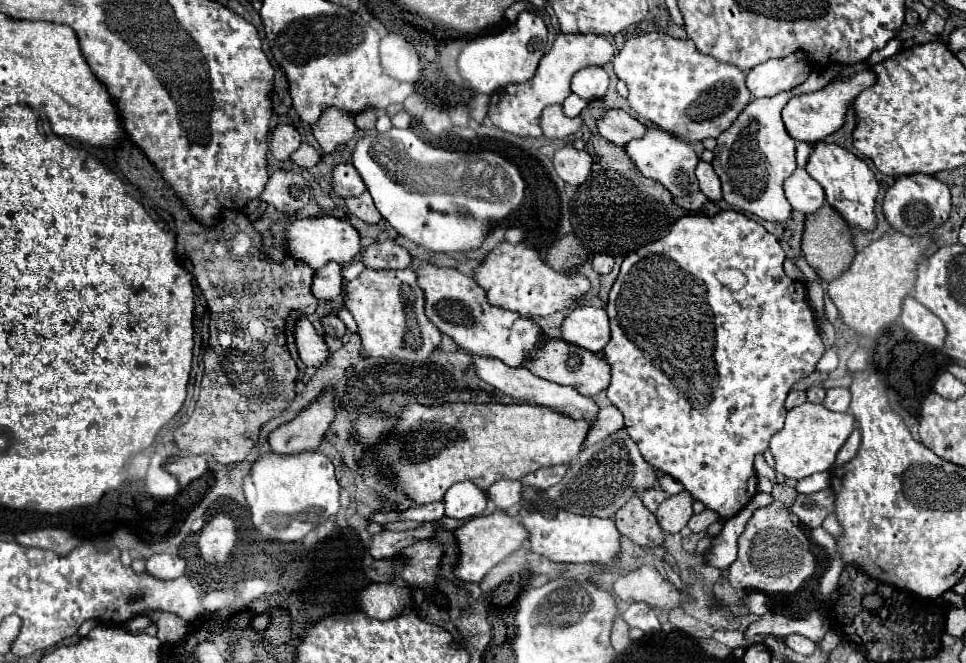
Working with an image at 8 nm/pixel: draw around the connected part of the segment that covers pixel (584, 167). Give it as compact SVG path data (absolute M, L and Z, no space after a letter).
M566 144L554 152L554 168L558 176L574 186L580 186L592 168L592 156L586 150L576 150L572 144Z

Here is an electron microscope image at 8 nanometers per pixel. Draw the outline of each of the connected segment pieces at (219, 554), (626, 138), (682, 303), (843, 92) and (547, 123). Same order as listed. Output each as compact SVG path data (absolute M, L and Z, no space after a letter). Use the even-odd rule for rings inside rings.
M218 514L214 516L200 532L198 548L200 558L212 564L226 562L236 546L236 524L230 516Z
M610 108L606 110L606 114L596 122L596 130L602 138L606 138L608 142L616 144L616 146L626 146L632 138L638 138L644 134L644 126L632 118L630 114L626 114L620 108Z
M724 210L716 216L682 216L674 222L668 236L642 246L640 250L628 254L622 262L620 274L610 290L610 298L606 304L610 326L612 326L612 340L604 348L604 360L612 366L612 380L608 386L608 398L610 402L624 414L624 430L628 436L638 444L644 460L652 464L656 470L662 470L670 474L672 478L680 480L684 488L694 496L694 500L702 502L704 508L716 512L722 520L728 520L736 516L758 492L756 484L756 472L754 472L754 456L758 452L764 452L768 448L770 438L784 426L786 410L784 400L790 390L790 386L806 376L810 376L818 364L818 360L824 354L824 344L818 332L816 318L812 310L808 308L806 300L806 284L790 280L782 264L786 260L786 254L774 234L770 234L762 224L754 222L752 218L744 216L736 210ZM736 268L746 276L746 286L738 292L730 292L726 286L722 286L716 278L718 270Z
M862 70L862 72L856 72L856 74L850 74L850 76L844 76L844 78L838 78L834 82L830 82L828 86L816 90L816 92L810 92L810 94L798 94L798 96L792 96L788 100L788 104L784 106L782 110L782 120L786 124L786 130L788 134L794 138L794 140L804 140L808 144L814 144L814 142L820 142L824 140L826 136L834 134L842 124L844 124L844 118L846 118L846 112L848 112L848 106L852 104L852 100L866 88L870 88L872 84L876 82L876 74L872 70Z
M546 106L540 114L540 128L546 138L566 138L582 126L582 118L566 118L562 106Z

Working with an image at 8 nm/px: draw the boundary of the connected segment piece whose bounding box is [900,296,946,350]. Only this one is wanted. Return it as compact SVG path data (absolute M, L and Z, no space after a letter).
M908 296L902 304L900 328L910 332L922 344L928 344L936 350L944 346L944 336L946 336L944 324L936 314L932 314L926 306L916 302L912 296Z

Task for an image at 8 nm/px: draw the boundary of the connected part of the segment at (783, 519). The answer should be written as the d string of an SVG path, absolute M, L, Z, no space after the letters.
M782 502L758 508L748 520L746 530L738 538L738 558L728 568L728 580L732 588L758 590L764 594L794 592L800 584L812 576L816 558L810 550L808 536L792 522L790 510Z

